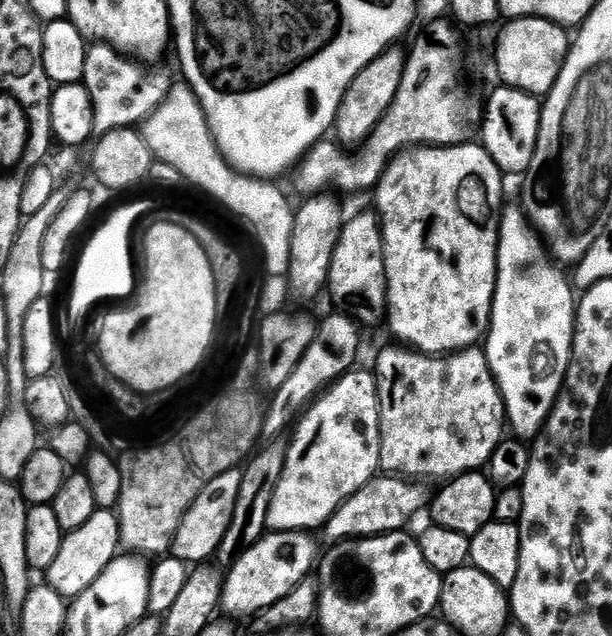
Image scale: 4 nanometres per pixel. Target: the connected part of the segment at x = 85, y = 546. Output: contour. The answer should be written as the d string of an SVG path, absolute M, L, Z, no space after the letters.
M99 508L76 530L65 533L60 546L60 554L56 554L56 562L45 569L44 580L51 588L55 588L61 596L75 598L83 594L88 586L96 582L105 568L113 562L120 552L120 526L117 511Z

